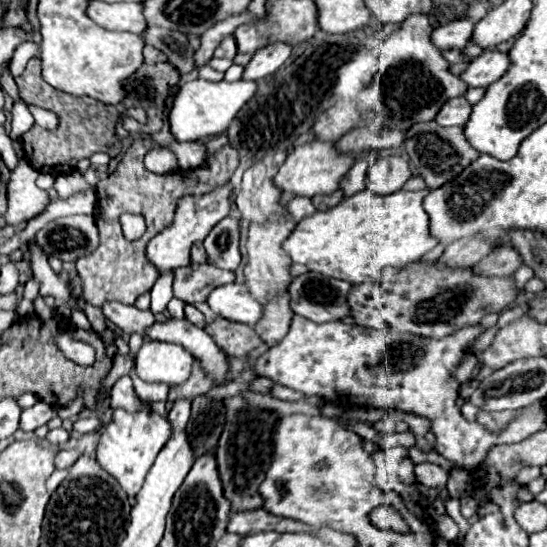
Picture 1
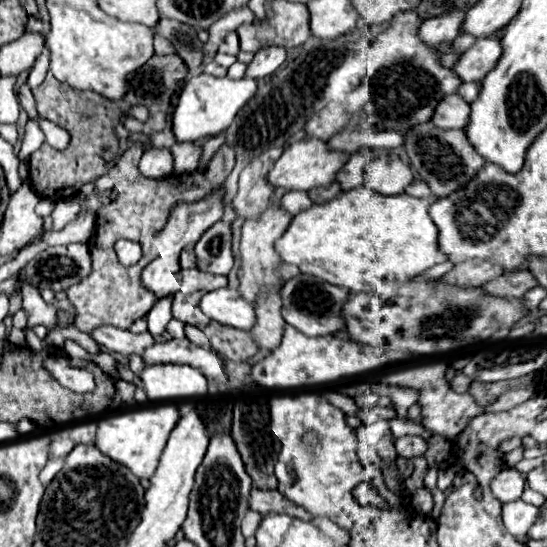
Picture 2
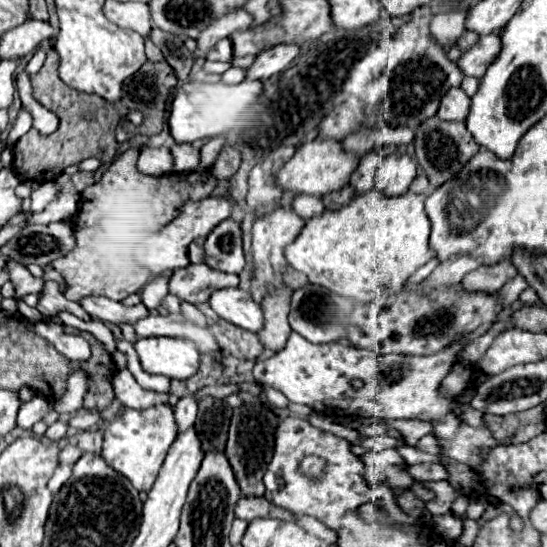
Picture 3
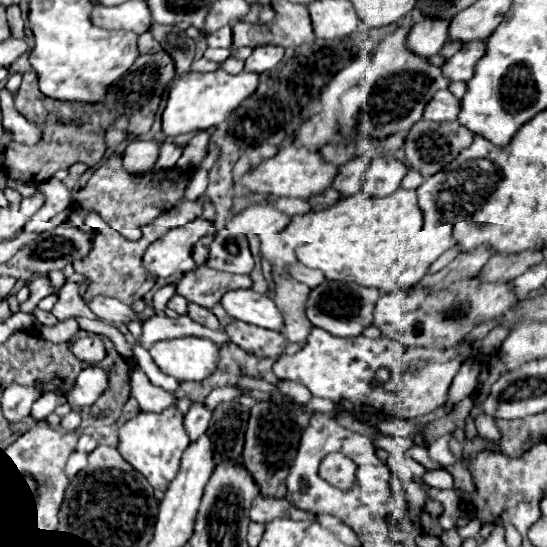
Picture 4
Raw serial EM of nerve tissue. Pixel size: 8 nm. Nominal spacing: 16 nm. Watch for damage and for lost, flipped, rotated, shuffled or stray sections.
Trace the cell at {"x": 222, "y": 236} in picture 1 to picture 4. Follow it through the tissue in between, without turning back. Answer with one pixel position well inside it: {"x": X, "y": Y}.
{"x": 231, "y": 254}

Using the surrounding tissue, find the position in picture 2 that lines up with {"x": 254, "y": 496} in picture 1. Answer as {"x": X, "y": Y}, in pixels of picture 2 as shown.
{"x": 270, "y": 477}

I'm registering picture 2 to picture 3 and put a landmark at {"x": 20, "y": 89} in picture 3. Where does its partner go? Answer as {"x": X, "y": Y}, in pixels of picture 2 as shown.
{"x": 25, "y": 104}

